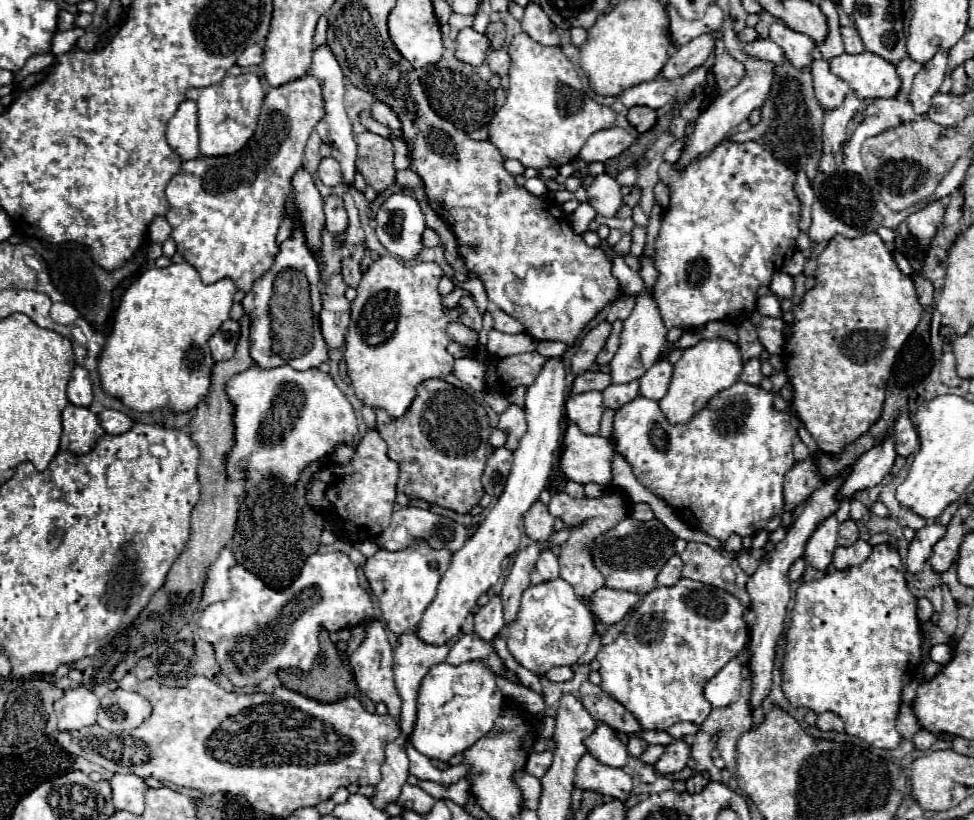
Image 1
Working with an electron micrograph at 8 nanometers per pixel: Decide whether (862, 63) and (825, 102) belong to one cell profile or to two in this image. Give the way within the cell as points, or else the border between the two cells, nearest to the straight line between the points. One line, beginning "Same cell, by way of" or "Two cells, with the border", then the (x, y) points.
Two cells, with the border (829, 61), (830, 71), (832, 71), (834, 75), (838, 75), (838, 77), (846, 81), (846, 83), (849, 83), (849, 86), (853, 89), (853, 94)

